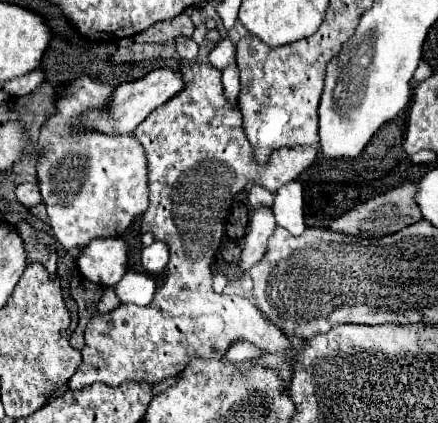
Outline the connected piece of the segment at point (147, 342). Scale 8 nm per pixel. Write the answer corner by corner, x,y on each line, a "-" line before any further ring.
195,63
193,67
187,65
185,69
179,69
179,75
181,79
185,79
185,91
179,91
177,95
173,95
173,99
169,99
169,103
163,103
161,107
157,107
157,111
151,111
149,117
133,131
133,135
137,137
137,141
143,145
145,149
145,155
147,155
147,177
149,177
149,207
147,211
141,215
141,233
151,233
155,237
155,241
163,241
171,247
171,261
167,263
167,279
165,283
155,291
155,297
149,305
141,307
141,305
119,305
115,311
111,313
105,313
105,315
95,315
87,329
85,329
85,349
81,351
83,355
83,363
79,367
79,371
71,377
71,381
67,383
67,389
71,391
77,391
77,389
85,389
93,383
105,383
105,385
121,385
125,381
147,381
147,383
159,383
161,379
167,379
167,377
173,377
177,373
181,373
181,369
189,363
189,357
203,357
203,359
221,359
227,351
227,347
237,341
237,339
249,339
253,345
257,345
263,353
275,353
275,355
291,355
293,351
293,345
291,341
281,333
279,327
275,327
273,323
269,323
267,319
261,317
259,309
247,299
247,297
239,297
239,295
219,295
213,291
213,271
211,271
211,261
213,261
213,255
215,251
220,248
222,239
225,236
225,219
227,219
227,213
229,213
229,207
231,207
231,199
241,191
245,189
247,181
251,179
253,183
259,183
263,185
265,189
269,189
271,193
275,193
279,187
283,187
285,183
297,179
315,159
317,155
317,149
315,147
283,147
279,149
277,153
273,153
271,161
267,163
267,167
261,167
257,165
253,153
251,153
251,145
243,133
243,127
241,127
241,113
237,109
231,107
231,103
225,99
223,95
223,83
221,83
221,71
215,69
213,65
207,65
207,63

